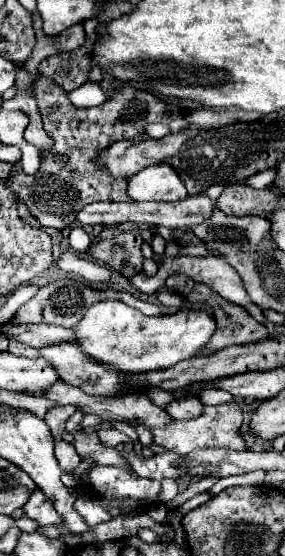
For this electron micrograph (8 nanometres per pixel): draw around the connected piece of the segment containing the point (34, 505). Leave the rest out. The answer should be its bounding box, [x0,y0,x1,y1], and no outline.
[25,488,71,538]

